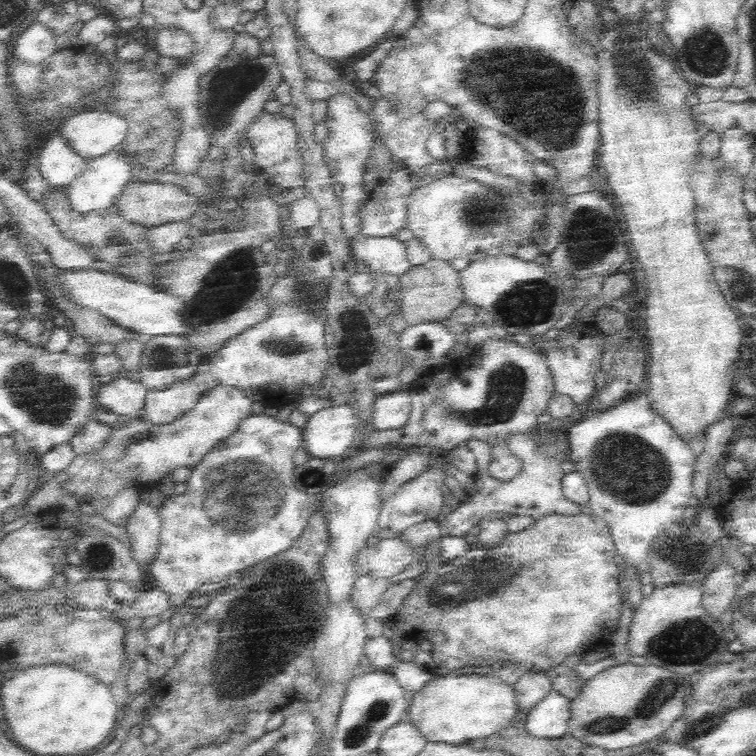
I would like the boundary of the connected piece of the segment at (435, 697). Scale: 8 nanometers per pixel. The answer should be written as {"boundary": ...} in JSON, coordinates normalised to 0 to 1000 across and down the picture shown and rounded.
{"boundary":[[[593,892],[571,897],[548,918],[545,931],[540,929],[540,955],[548,958],[566,981],[614,984],[630,976],[643,979],[661,968],[685,939],[680,907],[667,905],[659,894]]]}

